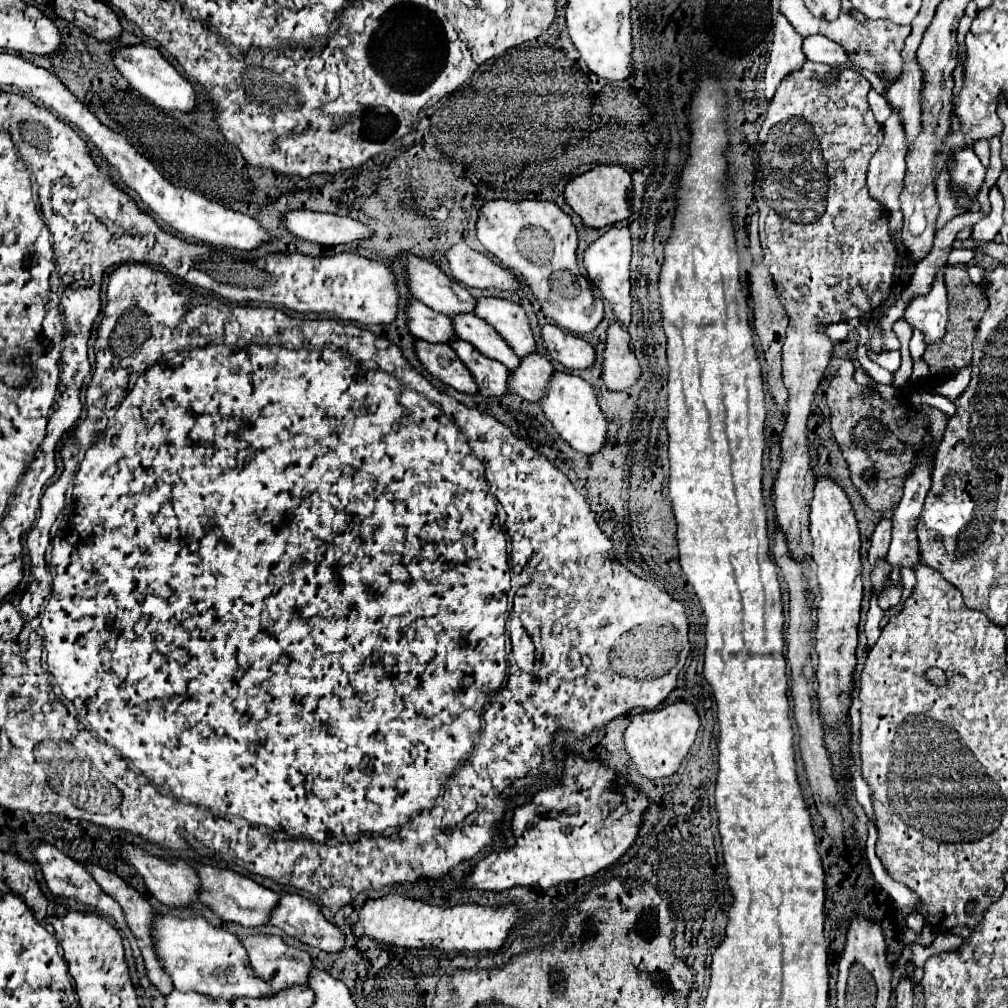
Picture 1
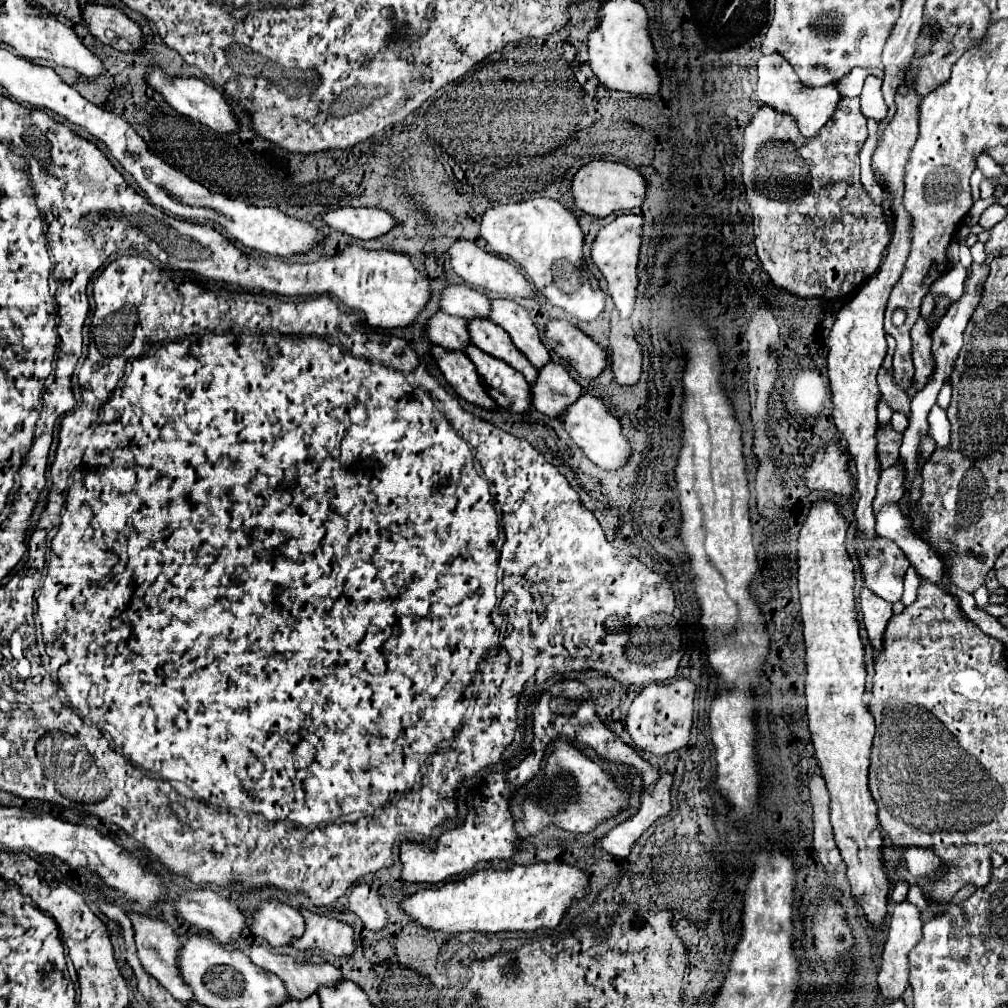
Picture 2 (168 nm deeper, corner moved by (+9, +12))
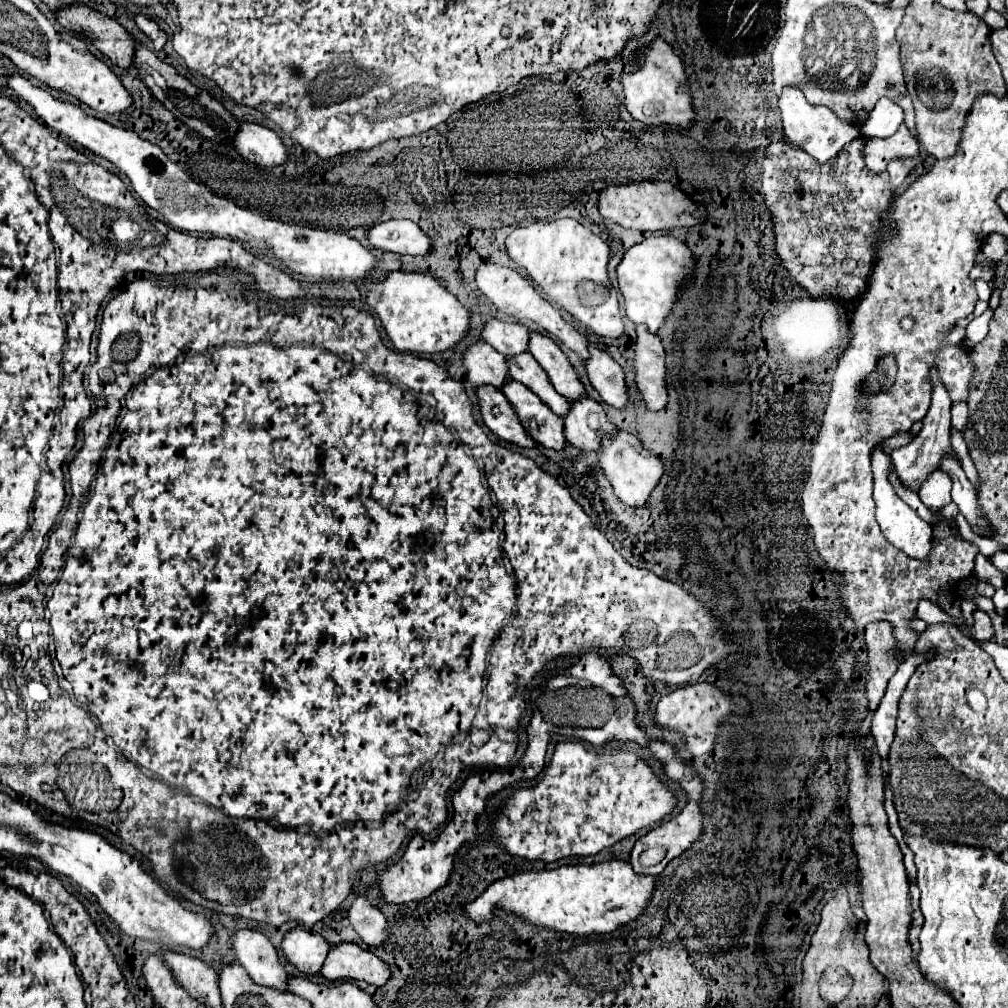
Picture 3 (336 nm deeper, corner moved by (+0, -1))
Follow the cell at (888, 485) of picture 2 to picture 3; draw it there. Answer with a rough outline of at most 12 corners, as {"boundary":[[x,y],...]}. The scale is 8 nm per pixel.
{"boundary":[[936,370],[932,406],[920,434],[890,454],[910,490],[958,458],[950,444],[948,392]]}

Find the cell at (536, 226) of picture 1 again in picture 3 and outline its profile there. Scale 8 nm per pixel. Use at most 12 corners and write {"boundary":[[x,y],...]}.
{"boundary":[[572,218],[508,236],[510,258],[598,336],[624,334],[610,246]]}

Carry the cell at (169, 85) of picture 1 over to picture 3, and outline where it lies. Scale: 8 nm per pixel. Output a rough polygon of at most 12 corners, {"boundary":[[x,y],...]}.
{"boundary":[[244,122],[232,142],[258,166],[288,162],[288,146],[266,126]]}

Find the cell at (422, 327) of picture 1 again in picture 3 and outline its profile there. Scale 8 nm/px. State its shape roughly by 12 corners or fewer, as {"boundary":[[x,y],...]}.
{"boundary":[[486,342],[464,354],[474,386],[502,388],[508,380],[508,358]]}

